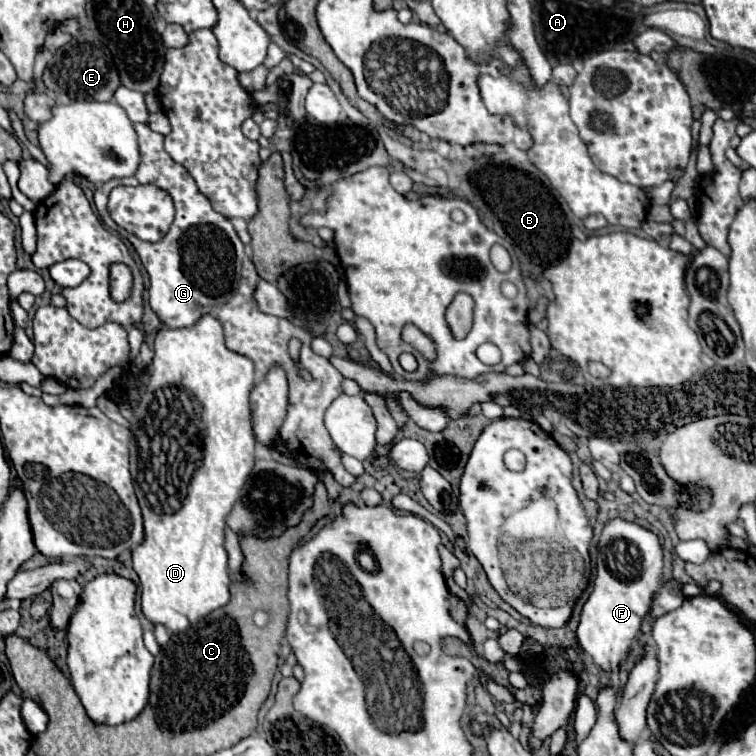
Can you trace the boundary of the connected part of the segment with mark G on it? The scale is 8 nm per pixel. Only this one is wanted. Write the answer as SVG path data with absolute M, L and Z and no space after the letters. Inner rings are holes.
M135 124L137 136L139 136L139 152L141 152L141 164L137 172L131 178L121 180L109 180L101 184L95 194L95 206L101 216L101 220L117 230L123 238L127 238L133 248L137 250L149 278L149 304L153 312L159 316L161 322L165 322L171 328L183 328L191 326L199 316L211 312L217 314L219 306L231 300L231 294L235 292L243 260L245 260L245 246L239 240L233 224L229 218L223 218L217 210L213 210L211 202L207 202L207 196L195 186L195 180L183 166L179 166L163 148L163 134L153 132L147 124ZM153 182L159 188L167 190L173 196L175 202L175 220L169 232L155 244L147 244L139 240L137 236L117 228L113 218L107 212L107 196L115 186L135 186L135 184L147 184Z

